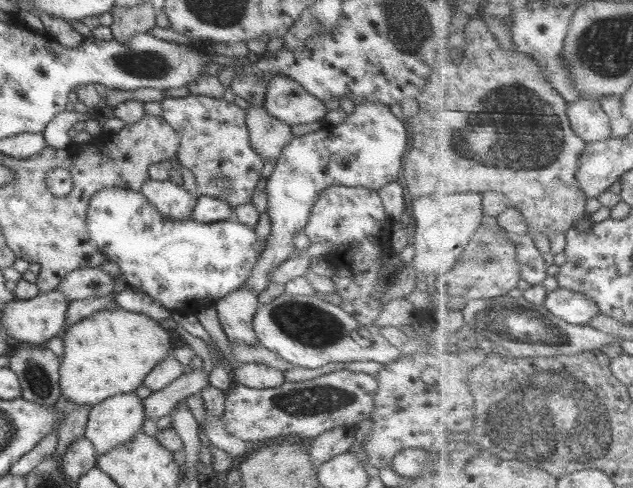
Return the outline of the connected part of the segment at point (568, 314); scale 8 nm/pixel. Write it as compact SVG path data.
M560 287L549 293L546 306L570 323L588 325L602 314L601 306L590 296Z

